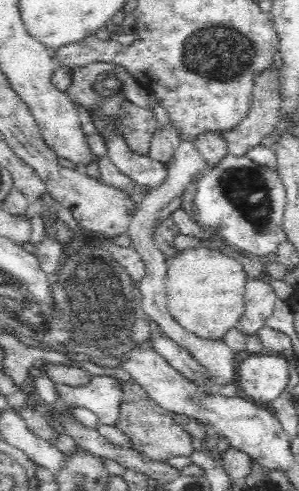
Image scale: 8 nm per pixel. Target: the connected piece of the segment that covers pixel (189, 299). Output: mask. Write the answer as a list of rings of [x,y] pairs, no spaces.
[[[198,247],[179,254],[167,264],[168,312],[181,327],[207,340],[221,340],[229,330],[236,329],[245,311],[247,282],[240,262],[222,256],[218,251]]]

